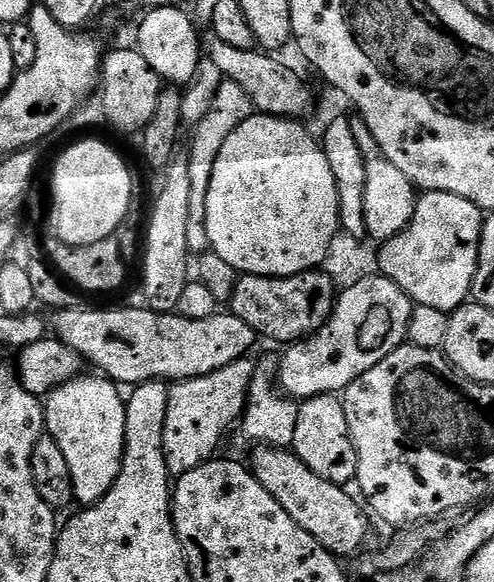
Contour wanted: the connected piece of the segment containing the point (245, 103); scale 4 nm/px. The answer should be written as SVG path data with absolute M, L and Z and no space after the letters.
M223 80L216 97L207 113L200 123L193 128L192 143L190 151L186 153L188 160L187 168L190 178L189 218L186 221L186 243L191 254L200 255L209 250L208 234L206 233L206 193L209 191L212 167L217 159L217 153L230 135L242 123L254 113L249 95L245 93L240 85Z

